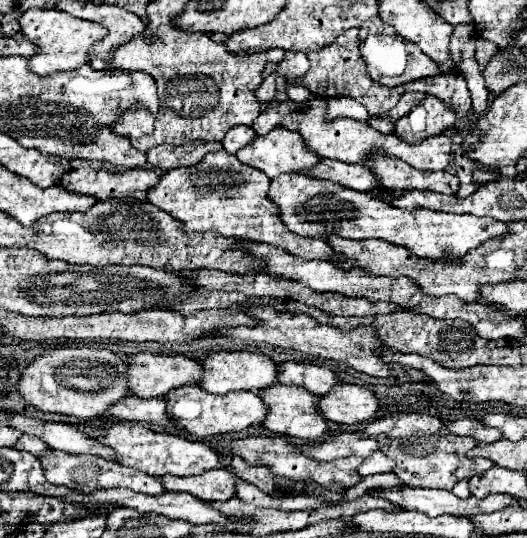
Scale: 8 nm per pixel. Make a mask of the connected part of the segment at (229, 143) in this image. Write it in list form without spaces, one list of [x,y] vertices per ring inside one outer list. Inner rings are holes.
[[[236,126],[236,128],[230,128],[230,130],[228,130],[226,138],[222,140],[222,146],[224,146],[226,152],[236,154],[242,146],[250,144],[250,142],[254,140],[254,136],[256,136],[256,134],[254,134],[252,128],[248,128],[248,126]]]

